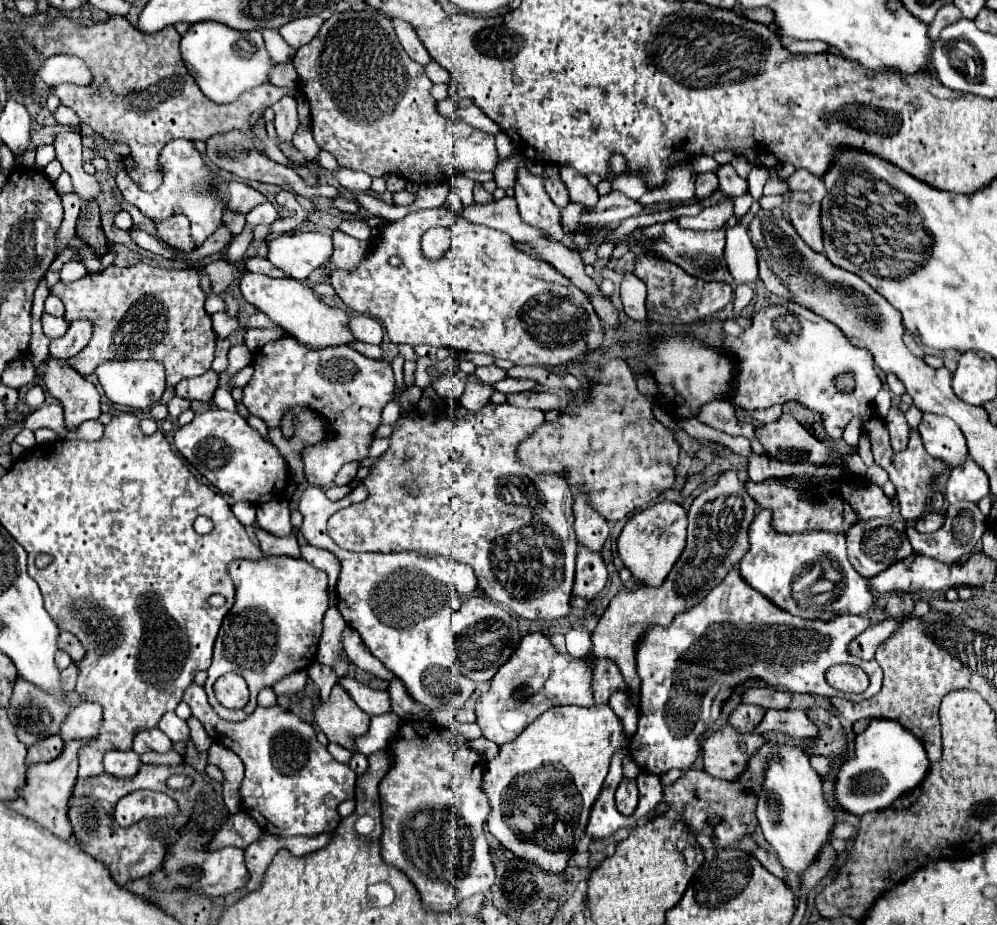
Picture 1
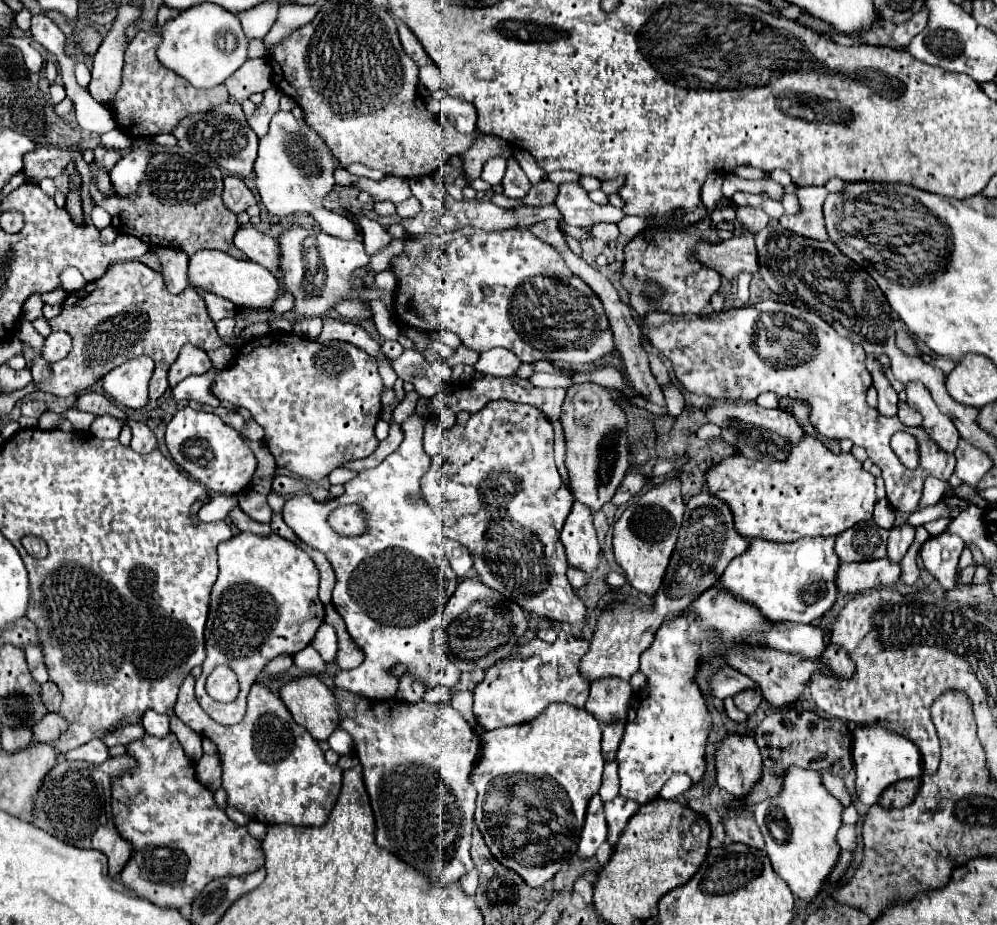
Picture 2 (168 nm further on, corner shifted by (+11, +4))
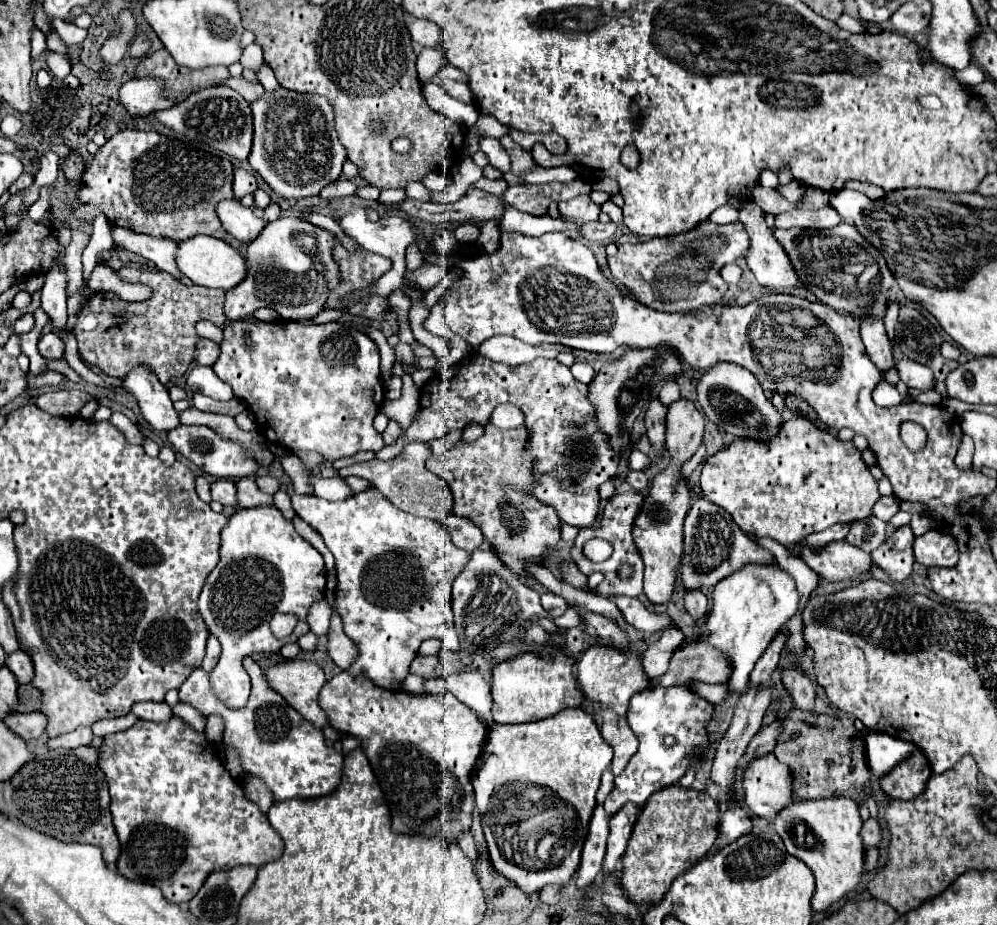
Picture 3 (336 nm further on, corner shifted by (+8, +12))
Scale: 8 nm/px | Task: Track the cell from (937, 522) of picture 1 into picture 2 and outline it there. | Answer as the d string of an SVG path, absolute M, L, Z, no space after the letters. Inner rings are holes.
M904 523L900 527L890 529L890 537L888 537L888 559L890 559L890 563L900 563L912 541L914 541L914 527Z

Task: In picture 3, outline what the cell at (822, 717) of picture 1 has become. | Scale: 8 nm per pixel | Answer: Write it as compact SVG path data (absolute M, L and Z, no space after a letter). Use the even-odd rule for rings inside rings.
M791 709L779 721L781 733L773 753L781 763L789 763L795 799L817 799L827 795L847 795L855 799L859 791L867 789L865 783L871 773L865 761L865 743L851 717L835 717L825 713L815 715Z

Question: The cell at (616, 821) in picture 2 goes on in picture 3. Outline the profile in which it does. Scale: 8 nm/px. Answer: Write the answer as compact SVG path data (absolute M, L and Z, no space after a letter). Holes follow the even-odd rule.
M625 803L617 815L611 815L611 833L609 833L609 843L607 843L607 855L603 863L603 873L611 873L617 863L621 861L621 855L625 853L631 829L635 825L635 819L639 815L639 807L635 803Z

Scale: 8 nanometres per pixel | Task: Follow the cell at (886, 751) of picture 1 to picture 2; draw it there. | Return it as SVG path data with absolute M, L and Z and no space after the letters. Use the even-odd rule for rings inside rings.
M856 727L854 729L854 767L858 773L858 801L874 805L880 793L896 781L920 777L922 759L914 743L902 739L900 735L890 735L880 727Z

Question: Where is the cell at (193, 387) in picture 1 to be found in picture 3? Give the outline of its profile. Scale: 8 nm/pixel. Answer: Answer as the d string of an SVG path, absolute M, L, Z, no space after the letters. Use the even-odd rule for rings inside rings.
M197 339L195 347L195 363L197 365L213 365L219 357L219 345L209 339Z

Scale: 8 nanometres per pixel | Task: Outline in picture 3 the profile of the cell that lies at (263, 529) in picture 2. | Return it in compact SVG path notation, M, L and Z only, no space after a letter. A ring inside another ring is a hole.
M215 481L211 485L211 495L213 495L213 501L219 501L225 507L241 509L237 503L237 491L235 491L233 481Z

